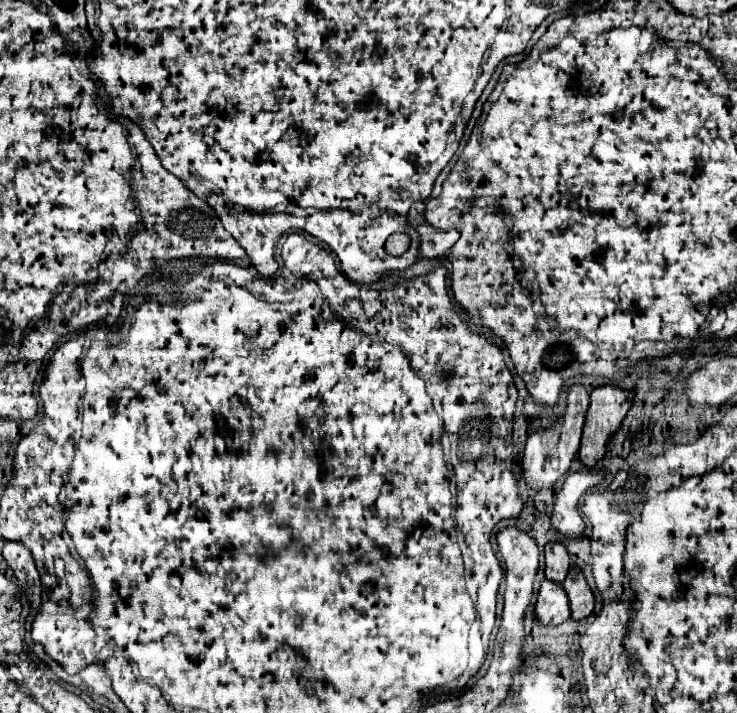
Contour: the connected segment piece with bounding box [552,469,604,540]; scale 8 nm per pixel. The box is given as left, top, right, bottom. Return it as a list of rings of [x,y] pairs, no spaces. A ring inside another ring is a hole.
[[[603,469],[598,471],[575,472],[568,474],[560,492],[556,494],[552,526],[560,530],[566,538],[578,538],[584,532],[584,522],[580,518],[580,498],[584,492],[597,486],[604,476]]]

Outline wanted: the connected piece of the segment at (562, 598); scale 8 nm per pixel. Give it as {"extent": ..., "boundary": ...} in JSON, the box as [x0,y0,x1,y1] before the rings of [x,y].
{"extent":[536,580,570,626],"boundary":[[[544,580],[540,590],[538,590],[538,600],[536,600],[536,618],[540,624],[556,626],[562,624],[570,618],[570,604],[568,596],[562,588],[562,584]]]}

